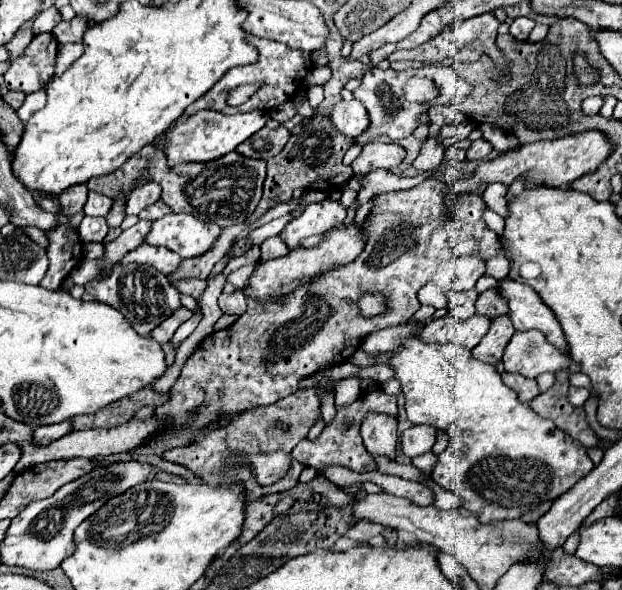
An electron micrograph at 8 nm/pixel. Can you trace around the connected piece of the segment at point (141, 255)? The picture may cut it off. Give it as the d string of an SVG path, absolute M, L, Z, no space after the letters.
M141 244L137 250L125 254L121 262L123 264L129 264L129 262L149 264L149 266L157 268L161 274L169 276L179 268L181 258L175 252L169 252L167 248L155 248L155 246L149 246L149 244Z

